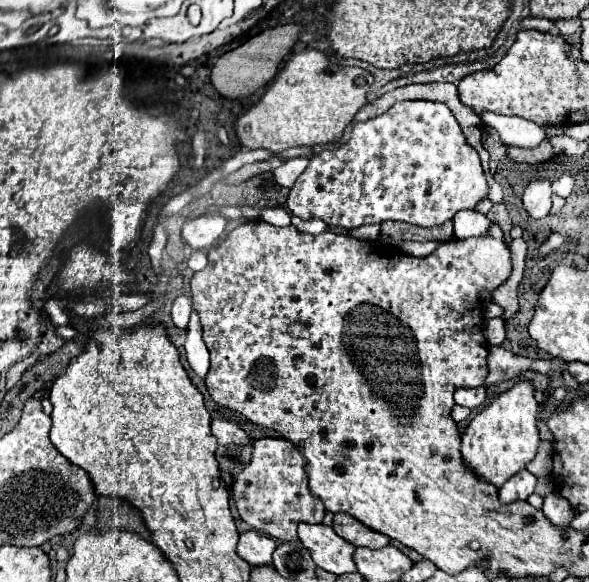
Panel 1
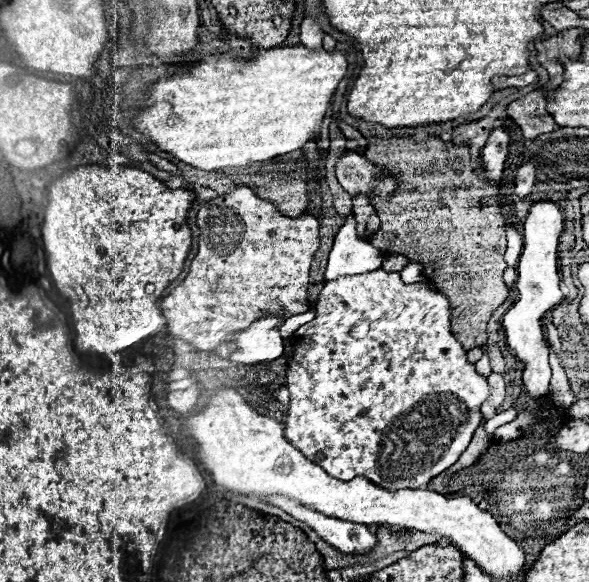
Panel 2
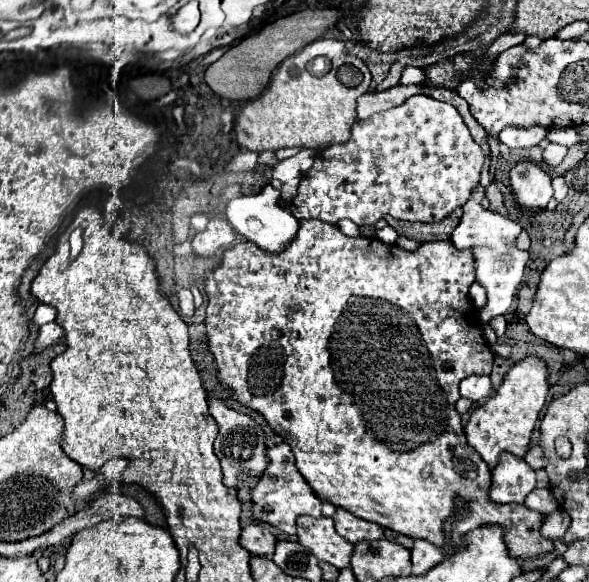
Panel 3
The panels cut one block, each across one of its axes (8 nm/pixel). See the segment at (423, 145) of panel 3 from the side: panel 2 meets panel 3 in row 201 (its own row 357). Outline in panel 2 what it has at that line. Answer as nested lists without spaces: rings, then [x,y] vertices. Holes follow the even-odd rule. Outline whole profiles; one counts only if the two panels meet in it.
[[[382,268],[356,274],[356,276],[340,276],[336,280],[328,280],[320,290],[316,302],[316,318],[304,326],[300,326],[292,340],[294,340],[294,356],[288,366],[288,390],[290,390],[290,410],[284,424],[286,440],[296,446],[304,456],[316,460],[330,476],[338,480],[352,480],[354,476],[368,476],[368,480],[376,480],[376,484],[384,488],[424,488],[434,476],[450,468],[460,454],[468,448],[472,434],[482,422],[480,406],[490,398],[490,386],[484,376],[476,372],[476,366],[468,362],[466,350],[450,332],[450,316],[452,306],[446,294],[428,282],[404,284],[398,272],[386,272]]]

